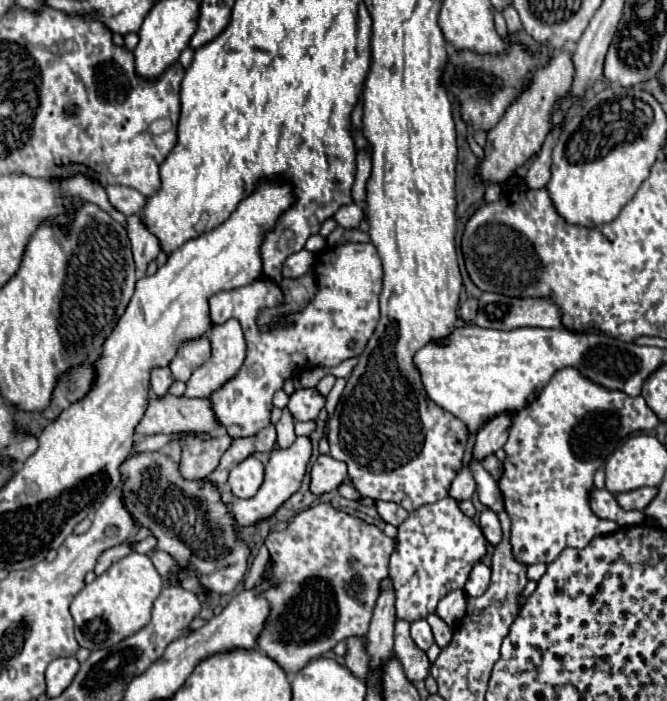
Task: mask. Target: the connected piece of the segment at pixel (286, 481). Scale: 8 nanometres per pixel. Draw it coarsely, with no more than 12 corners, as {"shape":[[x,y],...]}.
{"shape":[[309,437],[275,449],[265,481],[235,501],[237,527],[271,517],[301,487]]}

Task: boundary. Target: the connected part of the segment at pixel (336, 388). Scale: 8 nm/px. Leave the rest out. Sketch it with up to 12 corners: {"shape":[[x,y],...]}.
{"shape":[[337,378],[327,395],[325,410],[328,418],[335,412],[346,379]]}

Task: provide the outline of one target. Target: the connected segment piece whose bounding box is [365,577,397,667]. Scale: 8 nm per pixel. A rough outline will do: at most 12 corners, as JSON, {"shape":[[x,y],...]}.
{"shape":[[381,581],[369,633],[371,665],[393,651],[393,583]]}

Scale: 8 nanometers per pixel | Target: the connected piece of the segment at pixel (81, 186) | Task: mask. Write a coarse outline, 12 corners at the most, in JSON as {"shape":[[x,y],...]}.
{"shape":[[85,175],[63,179],[65,193],[91,201],[109,211],[115,221],[125,223],[125,215],[109,205],[97,181]]}

